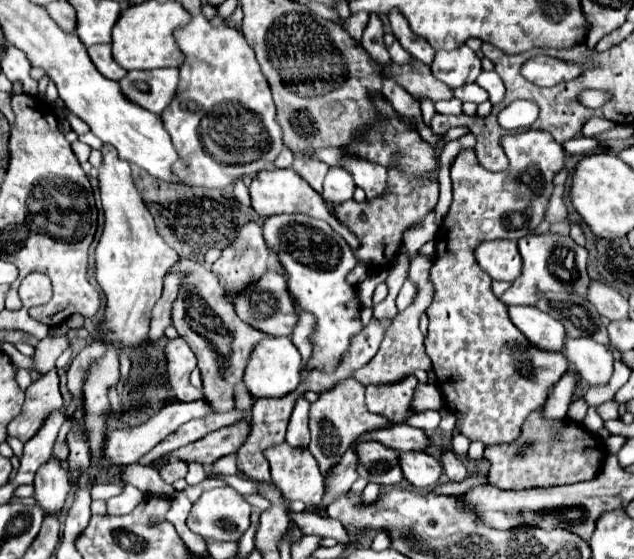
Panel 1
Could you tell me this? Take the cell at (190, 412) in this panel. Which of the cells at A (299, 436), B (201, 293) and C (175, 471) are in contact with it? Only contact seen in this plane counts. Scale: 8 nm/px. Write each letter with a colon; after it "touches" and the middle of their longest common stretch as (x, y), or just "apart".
A: apart
B: touches (207, 403)
C: apart

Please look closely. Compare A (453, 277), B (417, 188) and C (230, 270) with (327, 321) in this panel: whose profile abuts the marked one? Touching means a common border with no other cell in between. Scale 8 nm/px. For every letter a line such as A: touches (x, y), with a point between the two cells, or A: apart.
A: apart
B: touches (354, 257)
C: touches (264, 241)

